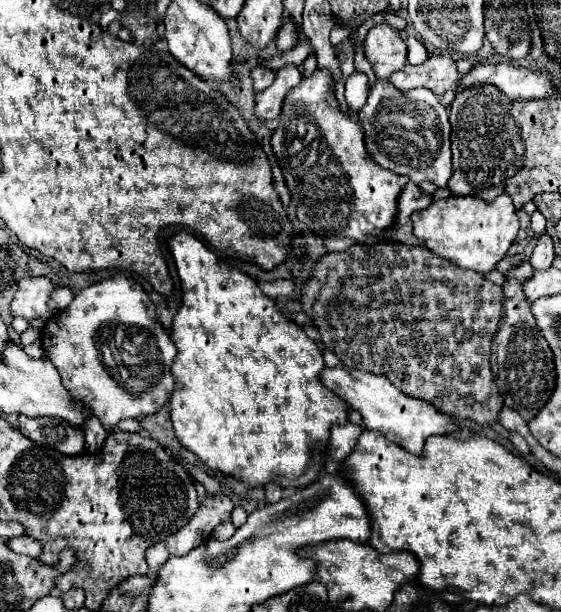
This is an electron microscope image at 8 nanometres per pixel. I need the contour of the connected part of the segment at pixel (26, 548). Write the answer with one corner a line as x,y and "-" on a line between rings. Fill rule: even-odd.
22,535
22,537
10,537
8,539
8,549
16,551
16,553
26,553
30,557
38,557
40,555
40,543
36,543
32,537

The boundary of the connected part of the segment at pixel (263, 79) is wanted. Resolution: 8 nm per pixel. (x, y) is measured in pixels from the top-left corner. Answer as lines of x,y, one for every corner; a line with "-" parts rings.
256,65
256,67
252,67
252,79
254,79
254,89
256,91
262,91
262,89
266,89
266,87
270,87
272,85
272,81
274,81
274,71
272,69
268,69
268,67
262,67
262,65

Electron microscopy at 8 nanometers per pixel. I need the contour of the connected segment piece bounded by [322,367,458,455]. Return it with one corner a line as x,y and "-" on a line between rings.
336,367
336,369
324,369
322,371
322,381
332,389
340,399
344,399
352,409
358,409
364,427
368,431
378,431
386,439
392,439
396,445
402,449
410,451
412,455
422,455
424,443
432,435
448,435
458,431
458,423
454,417
444,415
440,409
432,407
432,403
426,403
424,399
414,399
410,395
404,395
384,375
372,375
366,371
352,371
346,367

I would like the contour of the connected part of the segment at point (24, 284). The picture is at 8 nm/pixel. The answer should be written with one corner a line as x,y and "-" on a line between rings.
26,277
18,283
18,291
10,305
14,317
24,317
26,321
48,321
52,311
48,307
54,285
48,277

